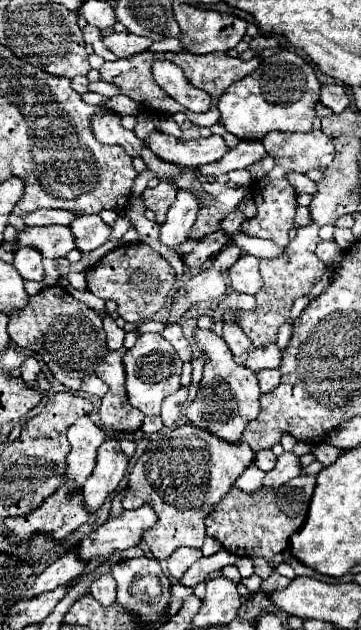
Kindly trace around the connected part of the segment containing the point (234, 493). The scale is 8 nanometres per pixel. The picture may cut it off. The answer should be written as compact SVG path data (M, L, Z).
M296 476L294 482L266 490L258 488L248 494L236 486L216 504L212 514L206 516L206 534L216 538L234 556L262 556L270 560L274 554L288 548L292 532L300 530L306 520L310 496L316 486L316 476Z

